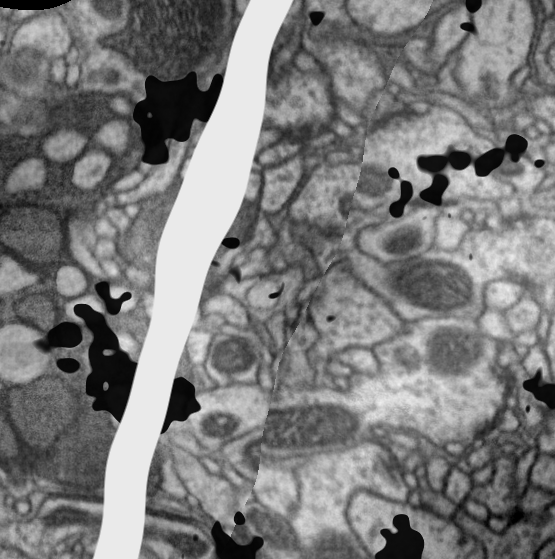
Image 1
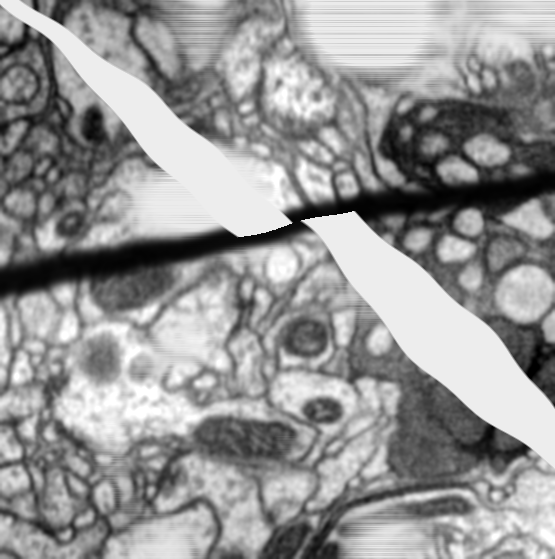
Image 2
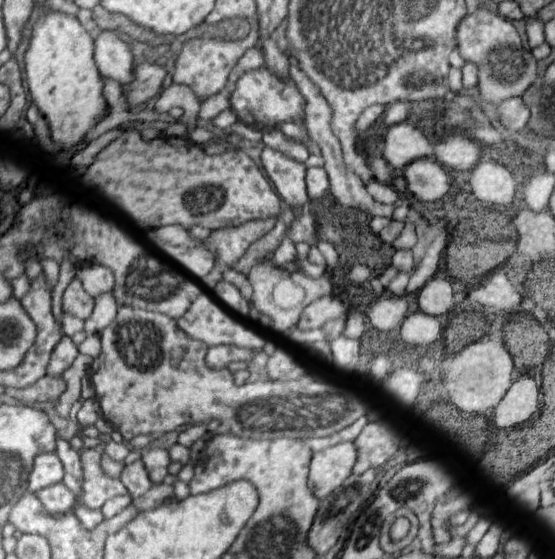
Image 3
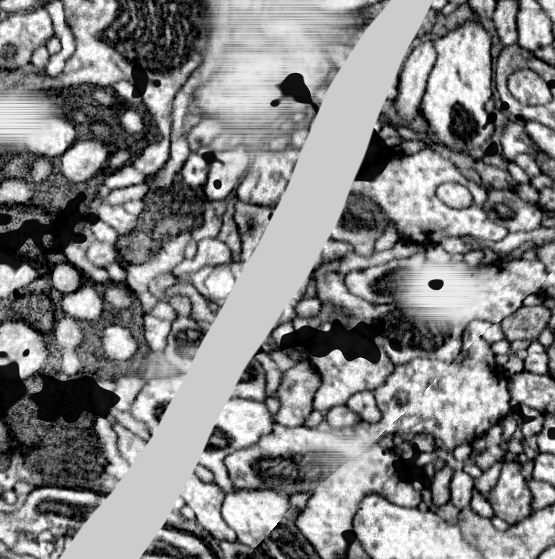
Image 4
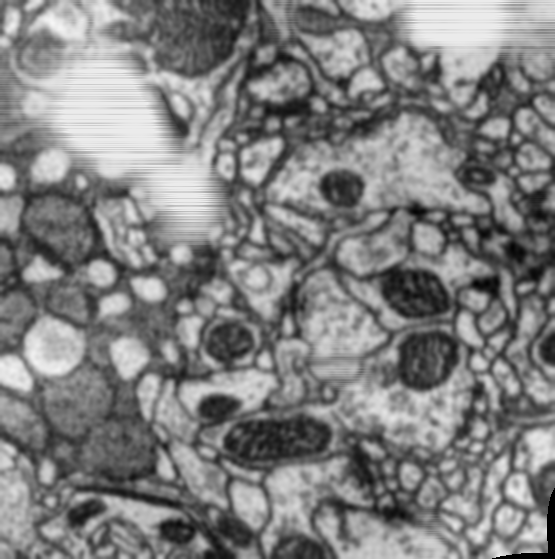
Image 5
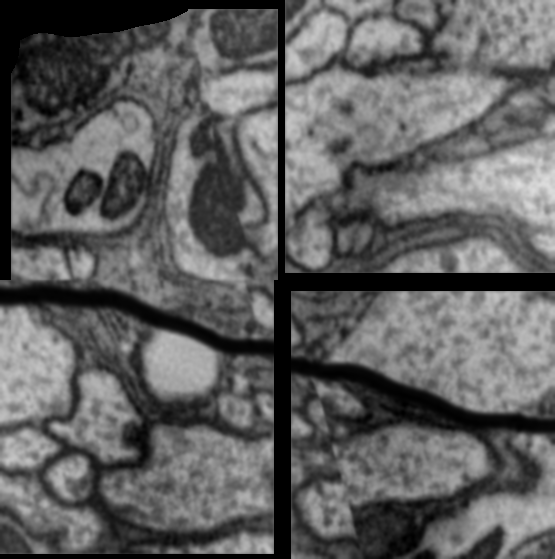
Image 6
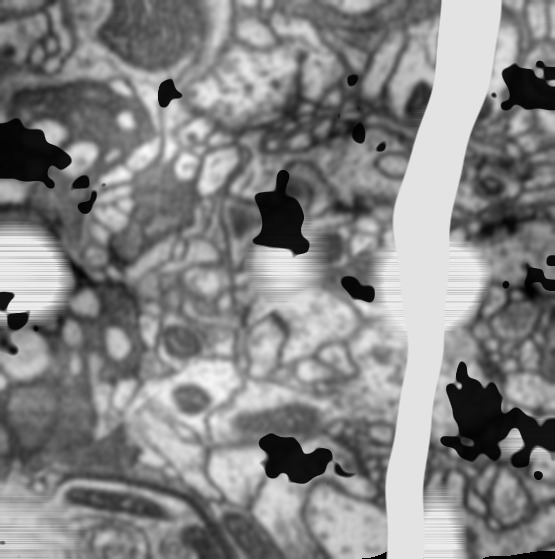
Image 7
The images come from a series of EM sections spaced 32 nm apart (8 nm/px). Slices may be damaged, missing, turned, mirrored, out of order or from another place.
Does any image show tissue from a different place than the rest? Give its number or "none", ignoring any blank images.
6

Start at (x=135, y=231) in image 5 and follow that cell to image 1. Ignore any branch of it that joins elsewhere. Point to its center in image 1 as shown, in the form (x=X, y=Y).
(x=104, y=249)

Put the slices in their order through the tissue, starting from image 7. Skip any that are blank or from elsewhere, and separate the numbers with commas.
7, 4, 2, 1, 3, 5

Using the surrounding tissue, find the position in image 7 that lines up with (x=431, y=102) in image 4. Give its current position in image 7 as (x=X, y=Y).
(x=398, y=81)

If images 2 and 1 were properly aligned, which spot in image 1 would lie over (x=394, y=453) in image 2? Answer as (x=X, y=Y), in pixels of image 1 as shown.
(x=155, y=471)

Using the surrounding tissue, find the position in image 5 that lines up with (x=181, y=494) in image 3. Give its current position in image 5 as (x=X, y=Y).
(x=384, y=508)

